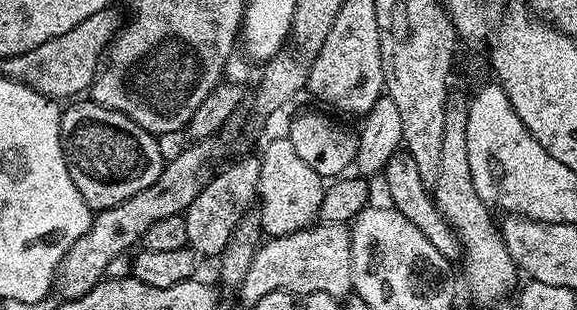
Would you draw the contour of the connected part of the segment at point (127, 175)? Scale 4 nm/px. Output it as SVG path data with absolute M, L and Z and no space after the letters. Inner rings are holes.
M75 101L71 107L62 112L59 124L61 125L61 149L69 169L69 177L73 177L73 185L77 185L77 193L85 197L87 204L91 206L92 212L98 213L107 207L120 205L121 202L133 197L135 194L153 185L164 168L165 160L159 140L150 135L137 121L133 121L125 113L109 109L100 103L90 101Z

